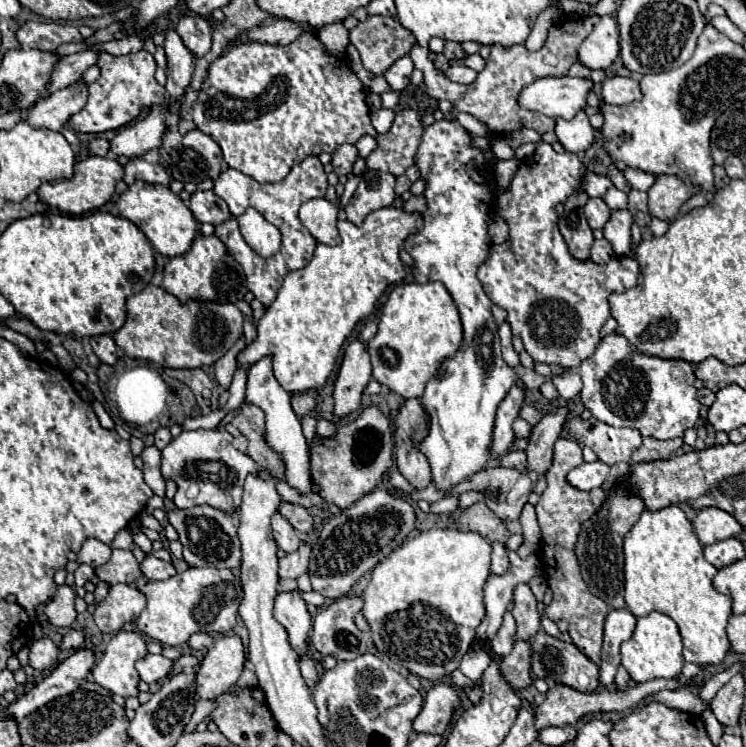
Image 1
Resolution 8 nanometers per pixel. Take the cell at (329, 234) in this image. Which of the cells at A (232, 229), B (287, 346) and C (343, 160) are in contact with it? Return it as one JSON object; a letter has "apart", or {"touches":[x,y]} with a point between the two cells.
{"A":{"touches":[301,220]},"B":{"touches":[338,234]},"C":"apart"}

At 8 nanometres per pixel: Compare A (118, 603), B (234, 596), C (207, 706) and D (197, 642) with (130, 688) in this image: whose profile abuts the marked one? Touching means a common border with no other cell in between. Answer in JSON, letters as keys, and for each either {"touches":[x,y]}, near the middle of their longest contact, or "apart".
{"A":{"touches":[119,630]},"B":{"touches":[141,631]},"C":"apart","D":"apart"}

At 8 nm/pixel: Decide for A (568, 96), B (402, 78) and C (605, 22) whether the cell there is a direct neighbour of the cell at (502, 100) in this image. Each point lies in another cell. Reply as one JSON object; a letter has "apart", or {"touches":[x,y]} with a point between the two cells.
{"A":{"touches":[532,83]},"B":{"touches":[411,60]},"C":{"touches":[585,38]}}

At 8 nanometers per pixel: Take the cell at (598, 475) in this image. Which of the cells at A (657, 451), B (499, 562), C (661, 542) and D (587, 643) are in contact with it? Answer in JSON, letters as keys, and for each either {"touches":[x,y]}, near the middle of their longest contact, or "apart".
{"A":"apart","B":"apart","C":"apart","D":{"touches":[573,485]}}

